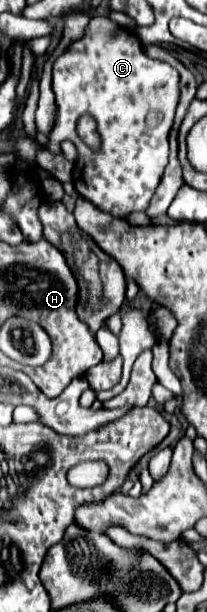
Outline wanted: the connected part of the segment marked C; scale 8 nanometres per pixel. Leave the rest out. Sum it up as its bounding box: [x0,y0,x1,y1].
[47,16,179,218]

